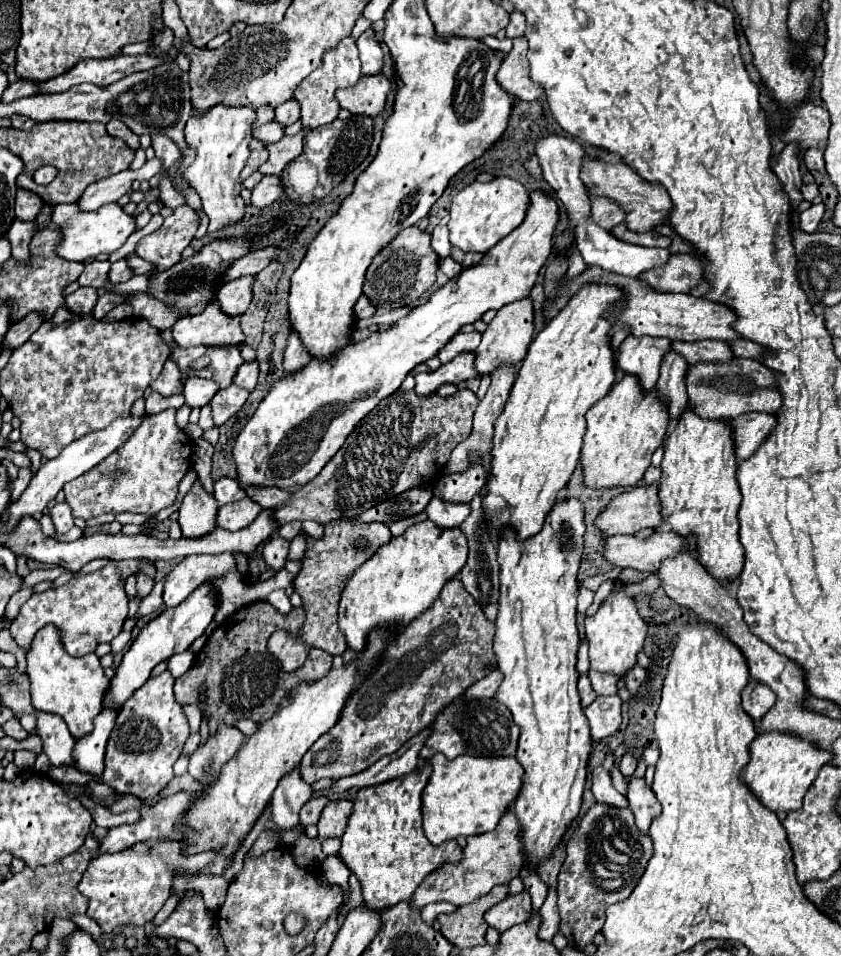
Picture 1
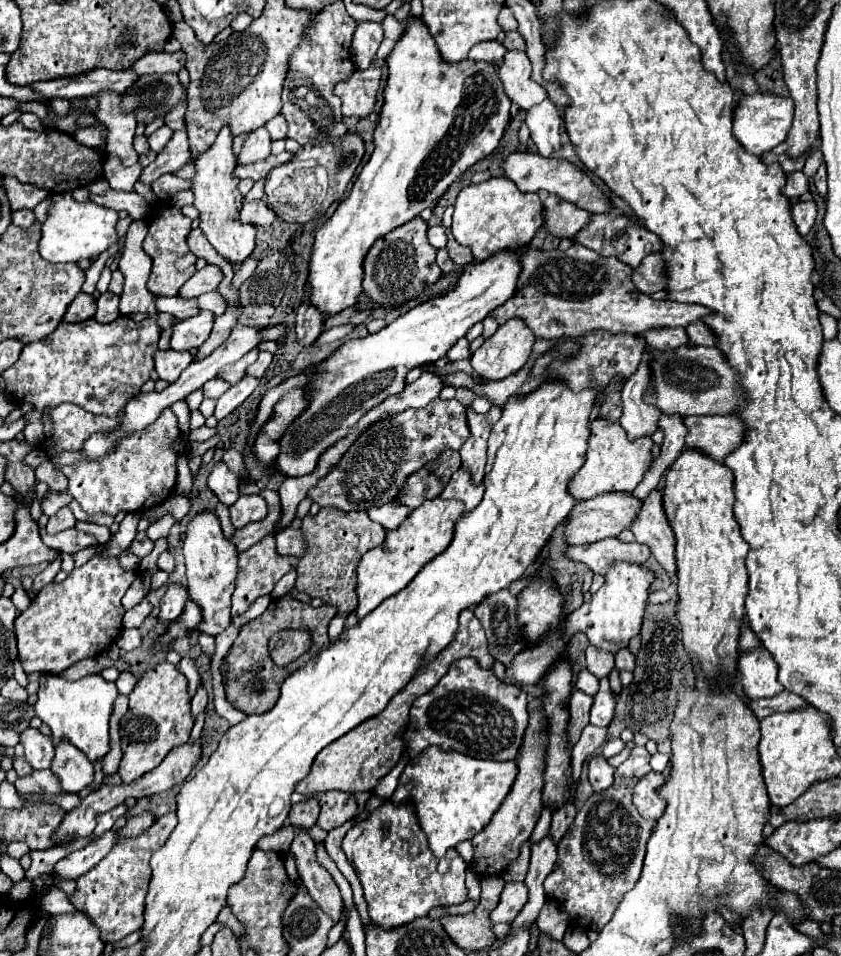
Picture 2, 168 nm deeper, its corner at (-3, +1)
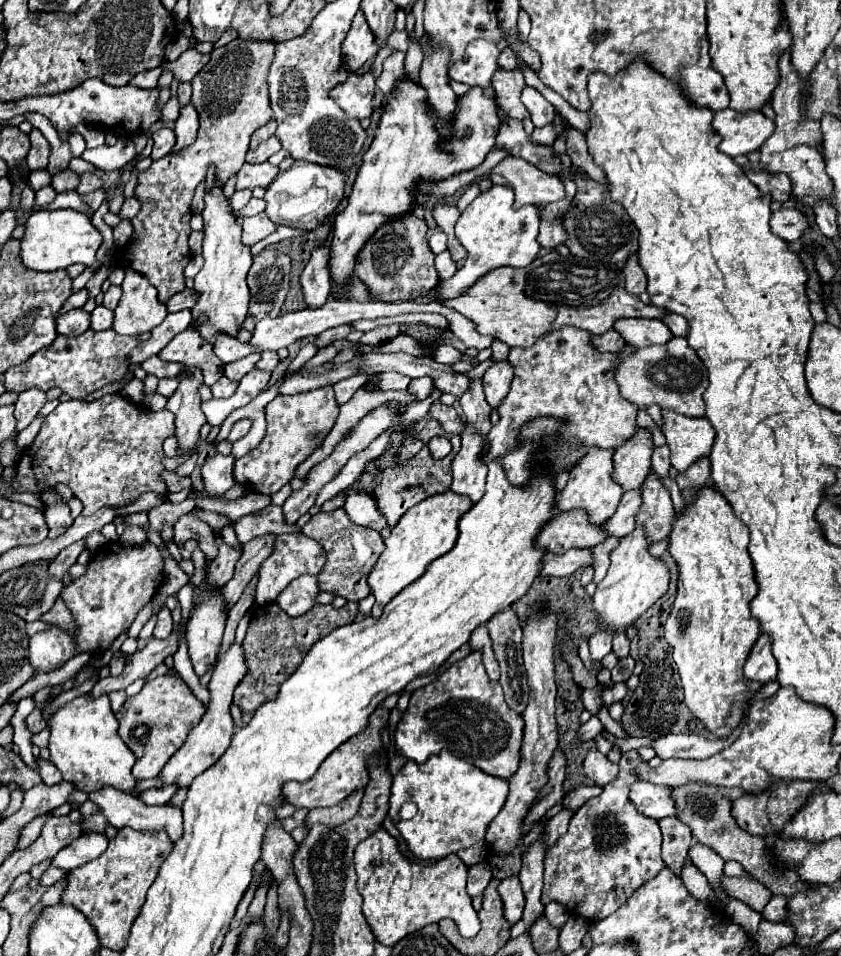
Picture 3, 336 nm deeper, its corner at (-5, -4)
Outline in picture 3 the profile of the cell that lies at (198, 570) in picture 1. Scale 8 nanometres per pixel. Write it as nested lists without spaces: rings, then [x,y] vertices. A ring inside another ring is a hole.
[[[163,607],[159,613],[157,613],[157,625],[155,625],[155,631],[153,631],[153,637],[155,639],[167,639],[173,631],[173,621],[171,621],[171,611],[167,607]]]

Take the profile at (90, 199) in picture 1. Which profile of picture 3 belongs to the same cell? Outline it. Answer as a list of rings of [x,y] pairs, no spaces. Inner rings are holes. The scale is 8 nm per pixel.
[[[187,105],[187,107],[181,107],[181,113],[177,117],[177,123],[175,123],[175,137],[177,137],[177,143],[173,147],[173,151],[181,151],[183,147],[191,145],[197,137],[197,127],[199,127],[199,119],[197,119],[197,111],[193,105]]]

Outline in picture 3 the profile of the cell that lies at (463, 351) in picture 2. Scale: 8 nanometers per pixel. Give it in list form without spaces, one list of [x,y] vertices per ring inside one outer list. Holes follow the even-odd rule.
[[[441,345],[435,353],[435,359],[439,359],[441,363],[447,363],[447,365],[453,365],[455,361],[461,359],[461,351],[455,349],[453,345]]]

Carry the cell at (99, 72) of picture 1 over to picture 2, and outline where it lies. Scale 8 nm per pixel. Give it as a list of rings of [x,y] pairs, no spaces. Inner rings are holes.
[[[149,52],[143,58],[139,58],[131,70],[135,70],[139,76],[143,74],[165,74],[165,72],[179,72],[185,66],[185,52]]]

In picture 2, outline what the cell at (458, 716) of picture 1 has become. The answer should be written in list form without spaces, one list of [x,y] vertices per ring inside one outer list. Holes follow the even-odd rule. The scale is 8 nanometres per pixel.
[[[459,658],[451,662],[447,674],[429,690],[427,694],[419,696],[411,706],[411,720],[405,730],[407,740],[407,754],[409,758],[415,758],[425,750],[427,746],[439,746],[443,750],[455,750],[465,756],[481,758],[481,760],[513,760],[519,752],[519,746],[523,742],[523,734],[527,728],[527,694],[517,686],[505,686],[501,684],[491,670],[485,670],[477,664],[475,658]]]

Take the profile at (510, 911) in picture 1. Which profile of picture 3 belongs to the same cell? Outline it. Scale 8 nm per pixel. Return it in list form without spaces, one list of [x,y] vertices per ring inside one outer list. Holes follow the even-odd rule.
[[[515,875],[503,879],[497,891],[503,899],[503,917],[505,917],[505,921],[509,925],[515,925],[521,919],[523,907],[525,907],[525,897],[523,897],[523,889],[521,889],[519,879]]]

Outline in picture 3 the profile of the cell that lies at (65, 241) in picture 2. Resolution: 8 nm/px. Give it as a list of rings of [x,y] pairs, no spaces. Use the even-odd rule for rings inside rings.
[[[55,209],[55,211],[33,211],[27,217],[27,231],[21,239],[21,257],[25,267],[35,271],[59,271],[73,263],[95,265],[95,253],[103,241],[97,227],[91,223],[89,215],[75,209]]]

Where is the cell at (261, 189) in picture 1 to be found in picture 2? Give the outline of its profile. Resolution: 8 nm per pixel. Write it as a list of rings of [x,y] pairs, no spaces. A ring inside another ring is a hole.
[[[253,200],[253,202],[249,202],[249,204],[247,204],[247,202],[243,204],[239,218],[241,218],[241,222],[245,222],[245,224],[269,226],[269,224],[273,224],[275,214],[273,214],[273,210],[267,208],[265,200]]]

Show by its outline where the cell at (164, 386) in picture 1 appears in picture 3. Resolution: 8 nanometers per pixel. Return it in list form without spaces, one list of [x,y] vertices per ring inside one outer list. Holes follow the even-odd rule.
[[[155,355],[155,357],[149,357],[147,361],[143,361],[141,367],[143,367],[147,373],[151,373],[151,375],[155,375],[155,377],[159,377],[159,379],[179,377],[179,373],[181,373],[181,369],[183,369],[181,363],[169,363],[169,361],[159,359],[157,355]]]

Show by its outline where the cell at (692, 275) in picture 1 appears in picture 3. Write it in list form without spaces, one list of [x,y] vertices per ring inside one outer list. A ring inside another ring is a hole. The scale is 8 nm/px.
[[[631,255],[631,257],[629,257],[623,273],[625,273],[625,289],[627,289],[629,293],[633,293],[633,295],[645,293],[647,277],[645,277],[645,271],[641,269],[641,265],[639,265],[637,255]]]

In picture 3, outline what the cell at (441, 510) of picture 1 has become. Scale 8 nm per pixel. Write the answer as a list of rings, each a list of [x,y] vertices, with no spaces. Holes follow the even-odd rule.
[[[463,431],[461,435],[463,447],[453,459],[453,485],[451,491],[457,495],[469,497],[477,503],[485,495],[485,481],[487,481],[487,465],[481,463],[483,439],[473,431]]]

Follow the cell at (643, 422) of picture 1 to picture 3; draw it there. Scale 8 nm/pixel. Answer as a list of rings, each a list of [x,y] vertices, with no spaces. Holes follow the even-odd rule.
[[[591,447],[589,453],[577,461],[577,465],[569,473],[569,481],[565,489],[557,495],[557,509],[571,511],[571,509],[585,509],[589,513],[589,521],[599,525],[605,523],[619,507],[625,489],[613,481],[613,455],[615,449],[599,449]]]

